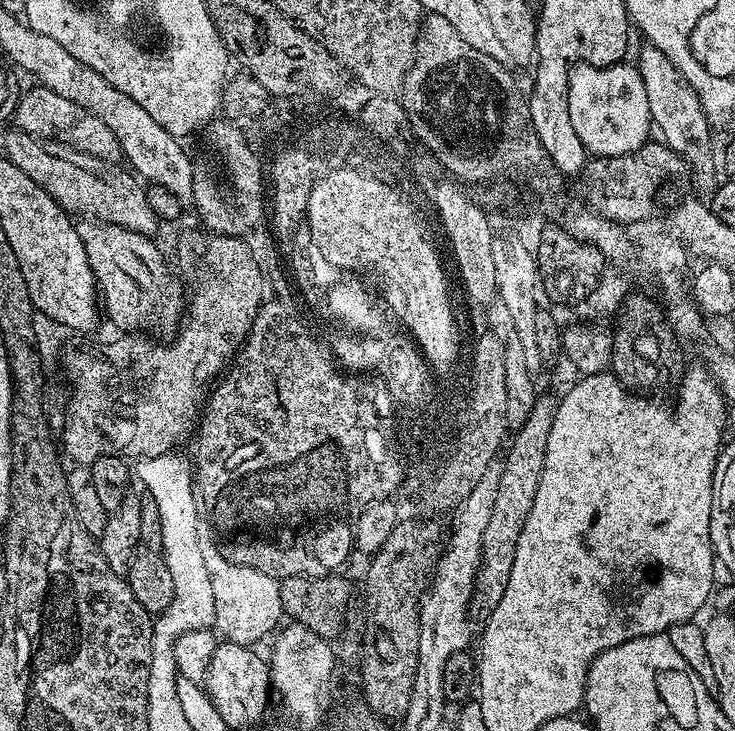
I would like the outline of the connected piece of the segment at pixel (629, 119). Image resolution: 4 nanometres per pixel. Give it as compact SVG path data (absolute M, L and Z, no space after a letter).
M628 62L610 64L599 68L593 64L574 64L568 73L566 85L566 106L570 110L570 126L574 126L574 134L582 142L585 153L596 158L621 156L638 150L649 143L648 131L653 131L650 102L646 98L646 86L640 77L639 67L628 65Z

